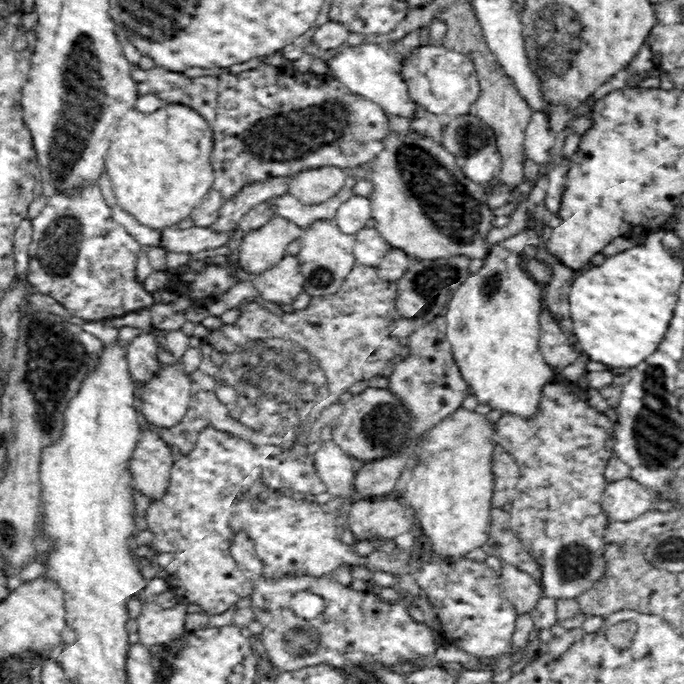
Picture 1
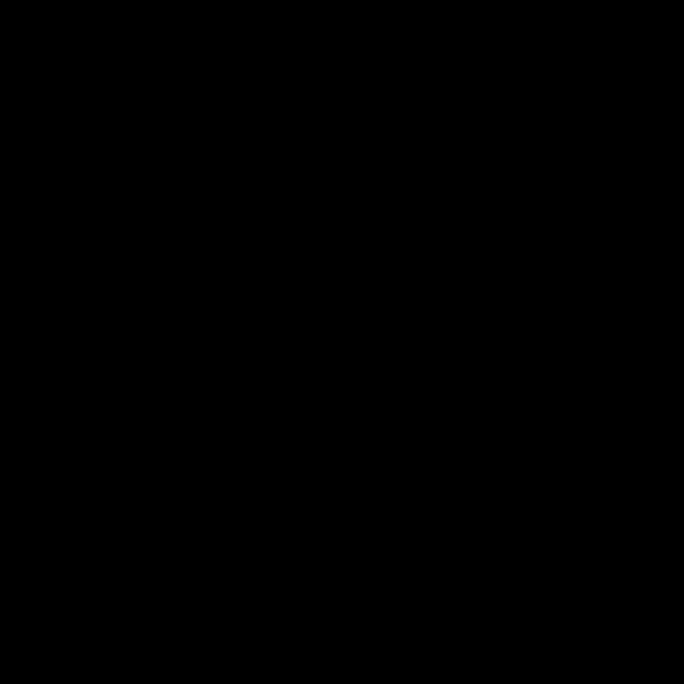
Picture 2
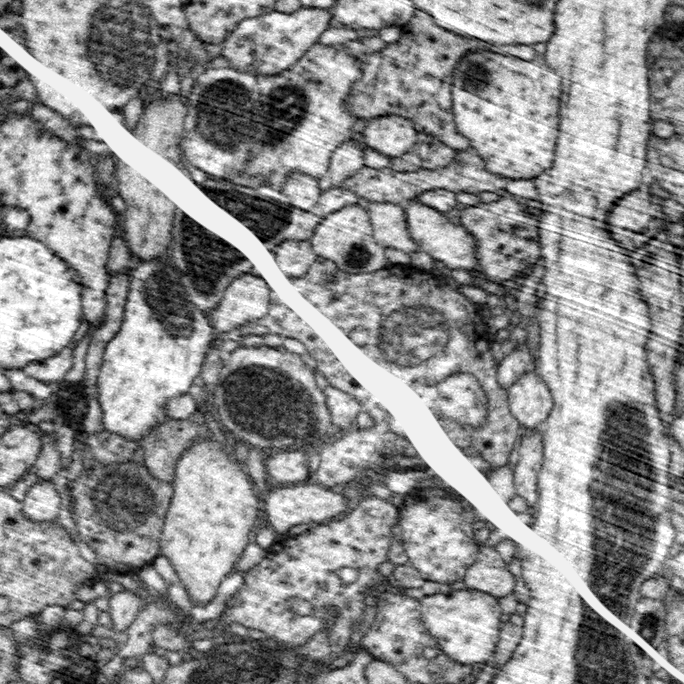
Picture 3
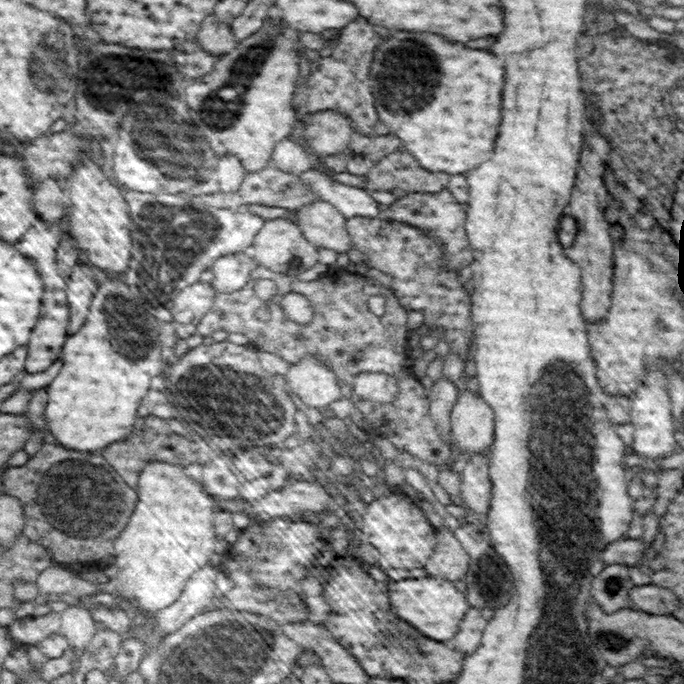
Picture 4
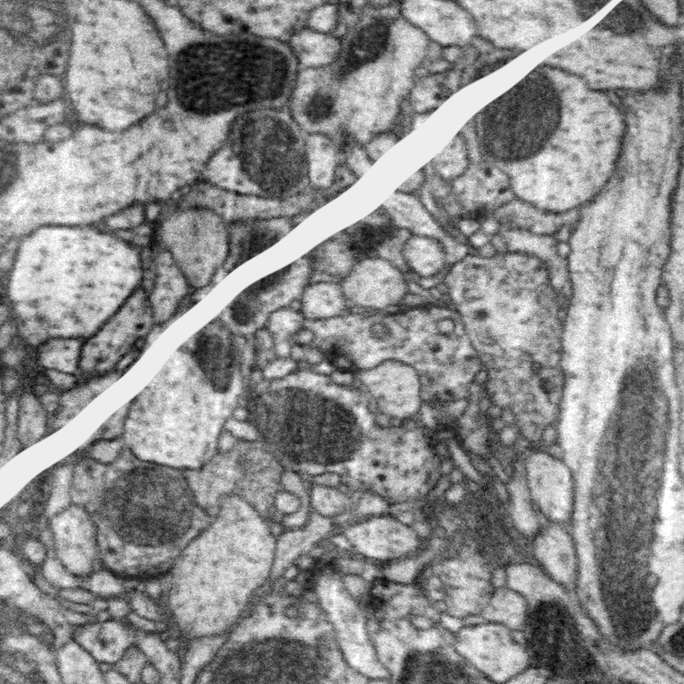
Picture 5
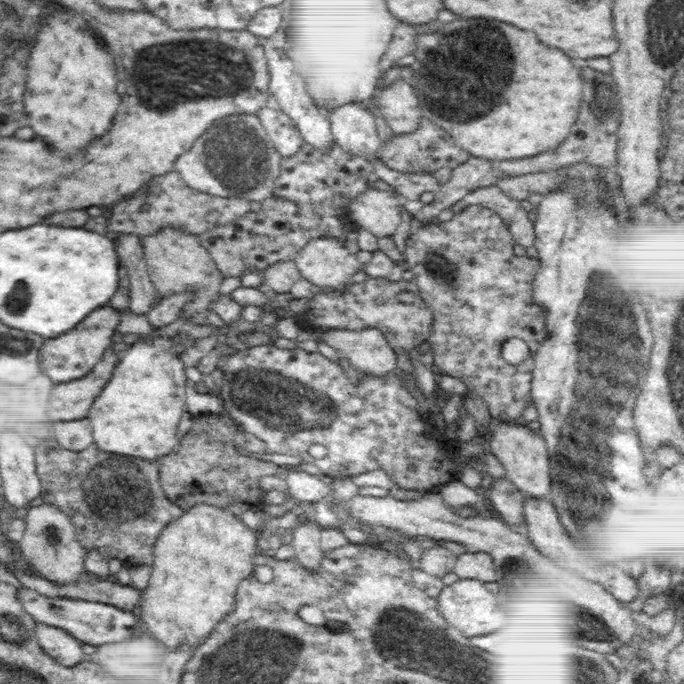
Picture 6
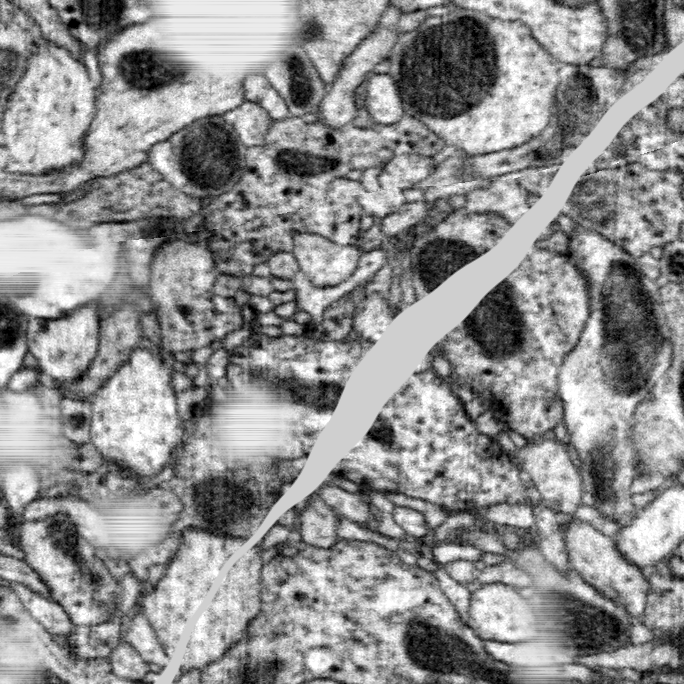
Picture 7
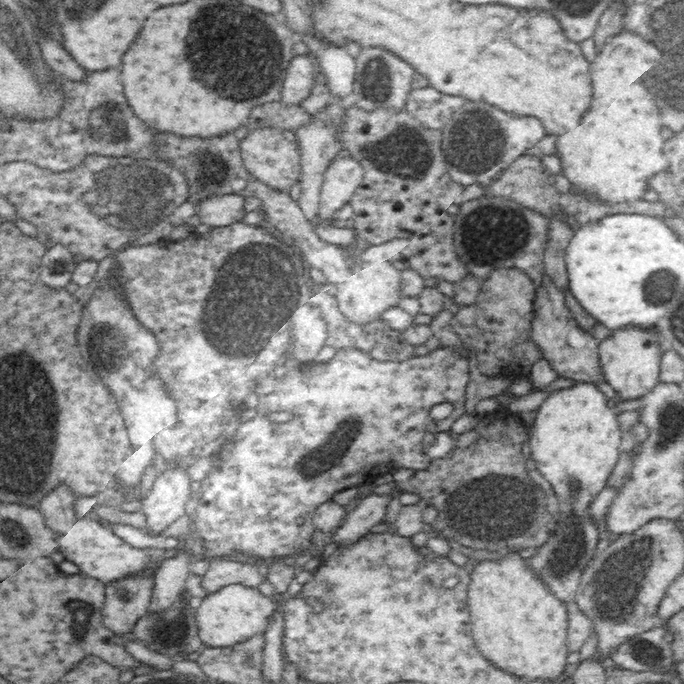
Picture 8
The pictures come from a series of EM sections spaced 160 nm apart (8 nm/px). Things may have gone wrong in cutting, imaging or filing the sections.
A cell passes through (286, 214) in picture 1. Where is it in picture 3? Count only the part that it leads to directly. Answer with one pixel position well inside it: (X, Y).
(214, 242)

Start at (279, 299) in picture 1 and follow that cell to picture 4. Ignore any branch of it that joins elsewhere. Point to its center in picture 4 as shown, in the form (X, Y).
(322, 226)

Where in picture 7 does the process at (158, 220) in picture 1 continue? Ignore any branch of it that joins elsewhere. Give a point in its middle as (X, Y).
(484, 87)

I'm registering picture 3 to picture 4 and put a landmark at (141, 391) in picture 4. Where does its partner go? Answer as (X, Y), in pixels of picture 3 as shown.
(185, 391)

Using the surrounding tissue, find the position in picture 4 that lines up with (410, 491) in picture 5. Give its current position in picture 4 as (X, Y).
(341, 460)

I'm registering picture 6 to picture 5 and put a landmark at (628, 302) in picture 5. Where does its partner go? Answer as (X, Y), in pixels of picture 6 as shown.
(589, 260)

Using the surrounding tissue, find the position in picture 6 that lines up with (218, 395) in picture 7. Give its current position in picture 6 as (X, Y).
(211, 405)

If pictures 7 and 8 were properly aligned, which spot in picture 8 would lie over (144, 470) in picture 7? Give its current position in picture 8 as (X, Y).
(564, 470)

